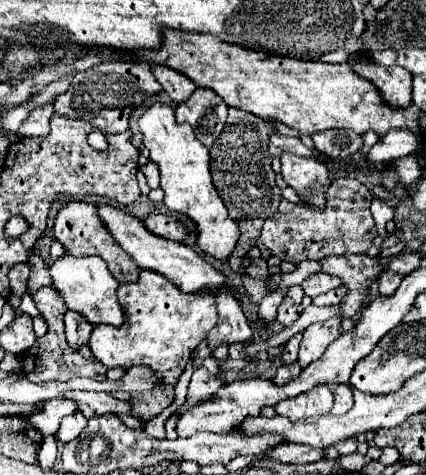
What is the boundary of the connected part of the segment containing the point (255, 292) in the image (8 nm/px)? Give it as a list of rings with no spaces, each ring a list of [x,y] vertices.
[[[245,274],[241,276],[241,280],[243,280],[243,286],[245,286],[245,290],[247,290],[247,298],[249,298],[249,302],[251,302],[253,306],[259,306],[261,298],[267,294],[265,280],[253,280],[253,278],[245,276]]]

